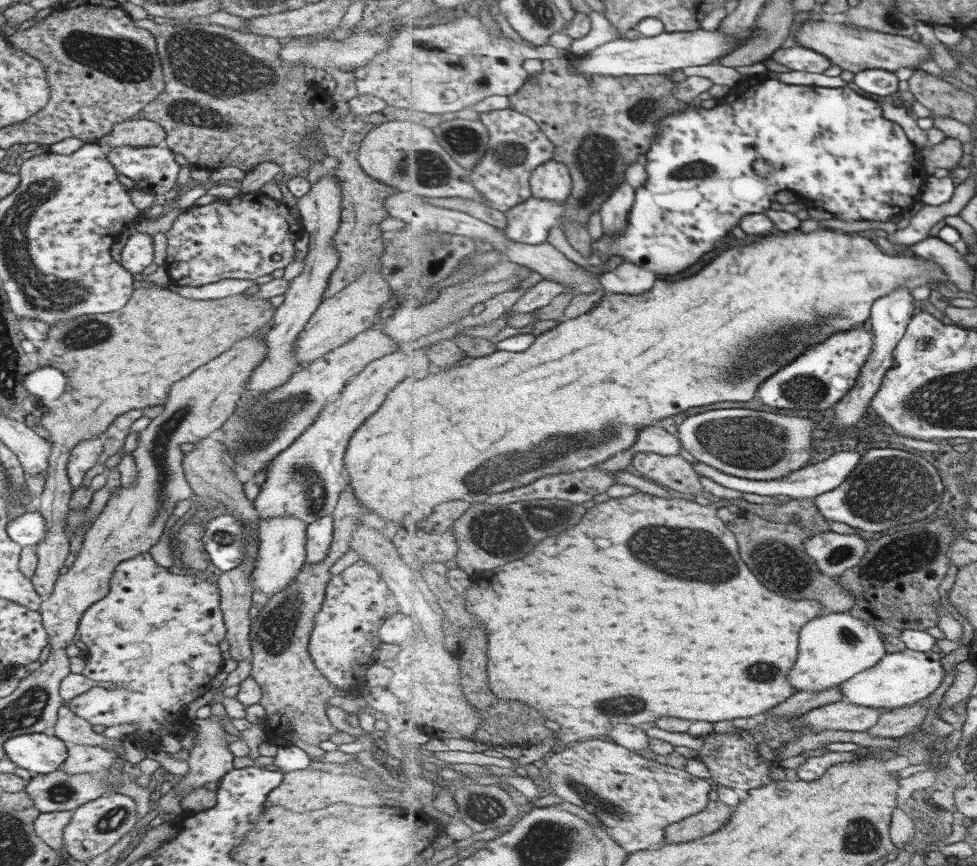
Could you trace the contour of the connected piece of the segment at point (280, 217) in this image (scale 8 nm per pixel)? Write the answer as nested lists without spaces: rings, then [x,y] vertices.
[[[260,191],[239,193],[225,202],[214,201],[203,206],[192,205],[174,220],[166,232],[168,258],[165,267],[175,286],[200,287],[226,278],[254,280],[270,275],[277,268],[286,268],[295,257],[295,242],[305,231],[299,218],[292,217],[284,203]]]

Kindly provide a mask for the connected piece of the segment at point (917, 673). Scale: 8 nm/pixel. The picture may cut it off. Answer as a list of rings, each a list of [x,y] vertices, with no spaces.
[[[905,649],[904,652],[889,652],[874,668],[861,672],[842,685],[845,699],[860,707],[903,710],[930,698],[946,680],[942,666],[943,653],[918,652]]]

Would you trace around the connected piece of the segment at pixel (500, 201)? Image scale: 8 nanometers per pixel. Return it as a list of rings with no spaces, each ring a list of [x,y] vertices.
[[[502,109],[494,110],[480,114],[480,119],[484,121],[484,124],[491,130],[492,140],[490,143],[490,154],[480,162],[478,168],[474,170],[475,185],[479,194],[482,194],[485,198],[485,202],[488,202],[490,206],[498,209],[504,214],[508,214],[512,211],[512,208],[518,207],[525,200],[531,199],[535,196],[532,186],[532,177],[537,168],[543,166],[544,163],[551,161],[554,158],[554,154],[557,154],[557,144],[554,144],[540,128],[540,124],[535,122],[527,116],[518,112],[515,109]]]

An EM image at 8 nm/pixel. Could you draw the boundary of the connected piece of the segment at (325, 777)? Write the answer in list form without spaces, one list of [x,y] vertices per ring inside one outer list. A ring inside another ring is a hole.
[[[306,768],[305,770],[291,771],[284,774],[282,782],[268,793],[268,802],[276,807],[282,807],[285,810],[292,810],[294,812],[304,812],[310,810],[318,810],[326,808],[334,803],[348,803],[356,806],[366,806],[370,802],[378,802],[376,796],[375,786],[372,782],[348,774],[332,774],[330,772],[321,772],[313,768]]]

